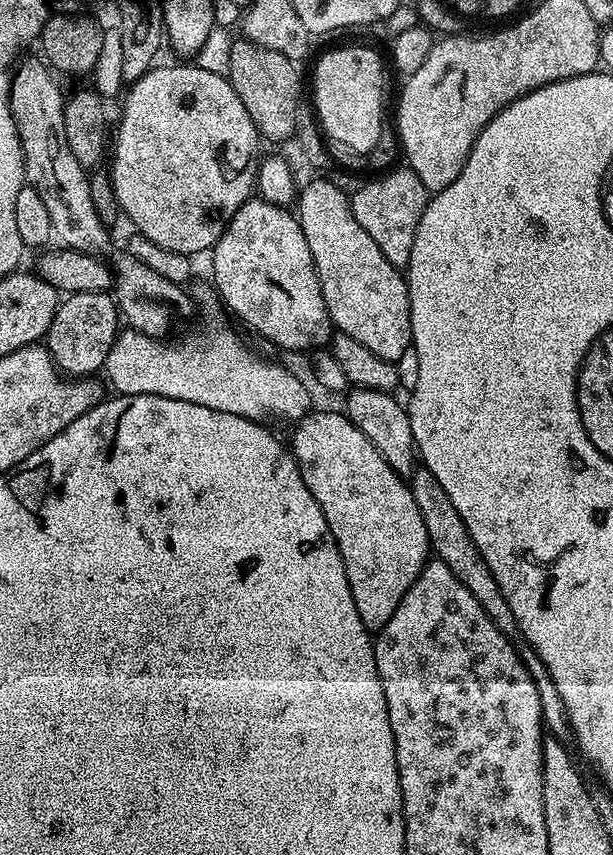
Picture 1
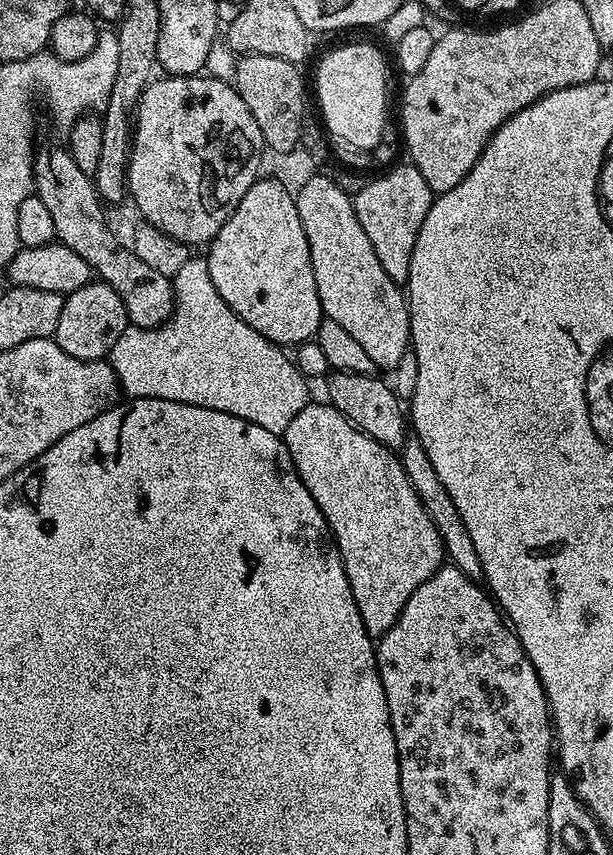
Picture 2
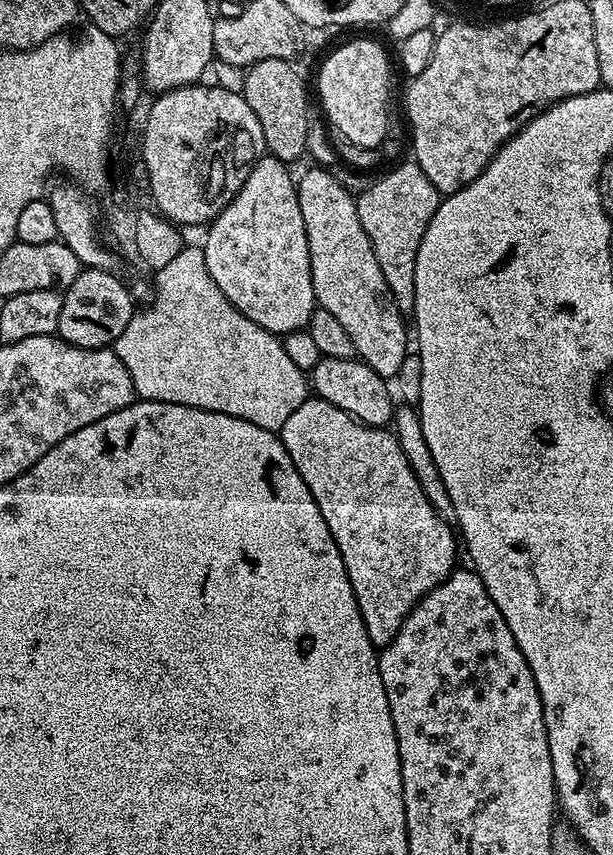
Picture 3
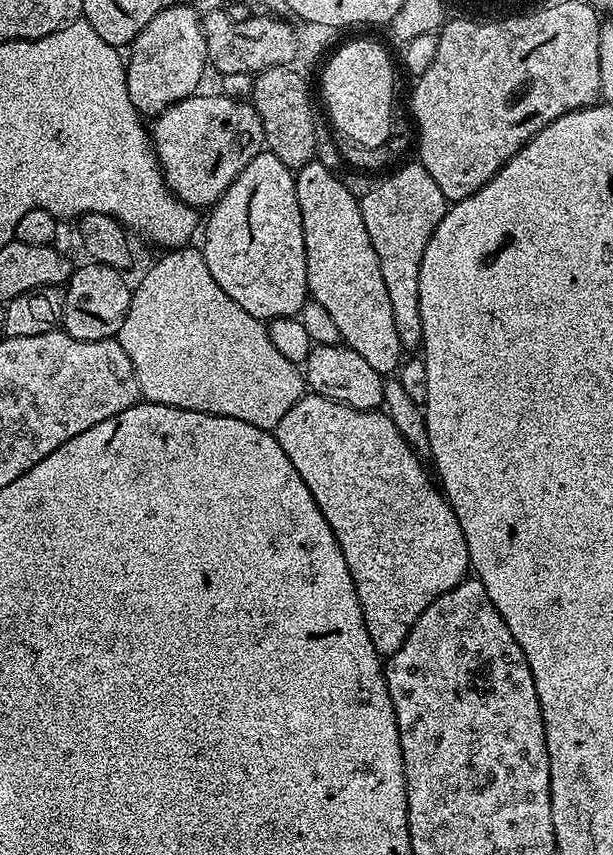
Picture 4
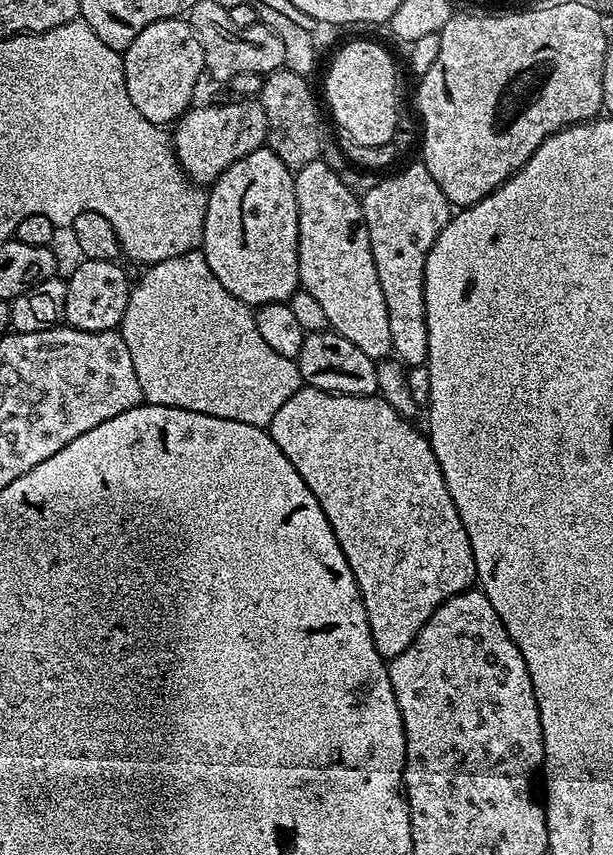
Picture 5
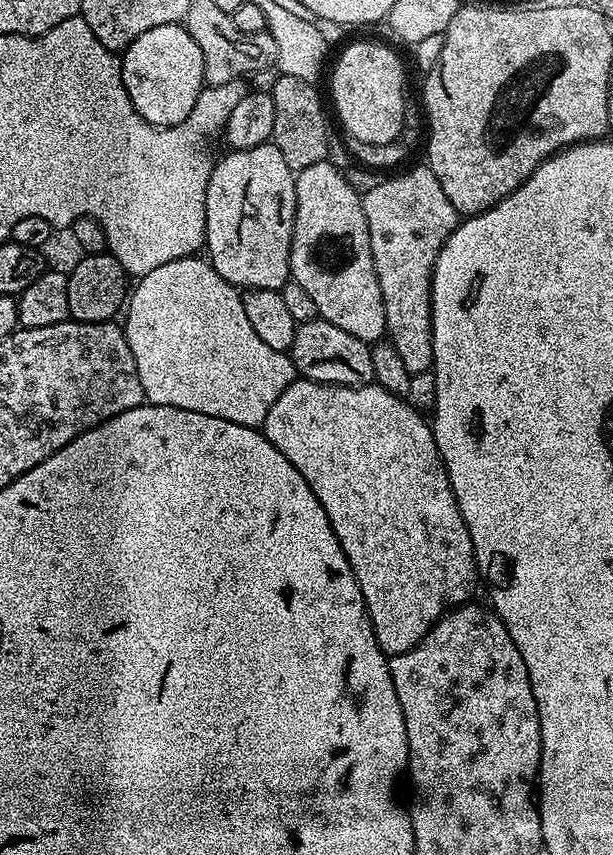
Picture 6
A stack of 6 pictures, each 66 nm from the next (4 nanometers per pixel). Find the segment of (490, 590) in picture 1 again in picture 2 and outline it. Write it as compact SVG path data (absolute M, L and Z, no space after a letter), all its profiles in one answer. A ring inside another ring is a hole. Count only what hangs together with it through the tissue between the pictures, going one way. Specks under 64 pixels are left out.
M405 435L399 458L406 470L406 478L410 478L410 486L414 486L414 490L426 510L426 514L430 514L430 518L442 538L445 557L454 567L462 570L462 574L469 576L471 580L483 581L482 562L478 562L478 554L474 550L474 542L470 542L470 530L466 530L466 522L462 522L462 514L458 514L450 494L446 494L446 486L438 479L438 474L434 471L434 466L430 463L426 450L422 450L422 442L416 435Z

